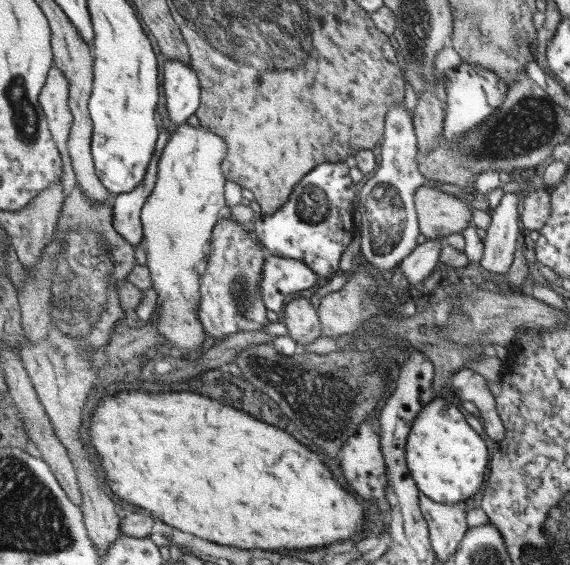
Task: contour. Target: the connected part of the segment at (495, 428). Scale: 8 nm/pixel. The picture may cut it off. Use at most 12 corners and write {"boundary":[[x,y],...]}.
{"boundary":[[469,368],[451,375],[453,397],[471,402],[485,434],[500,442],[504,428],[485,378]]}

